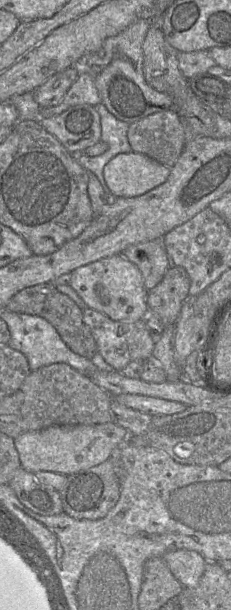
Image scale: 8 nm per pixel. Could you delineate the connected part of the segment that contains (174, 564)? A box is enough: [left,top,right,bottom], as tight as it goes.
[162,550,207,587]

